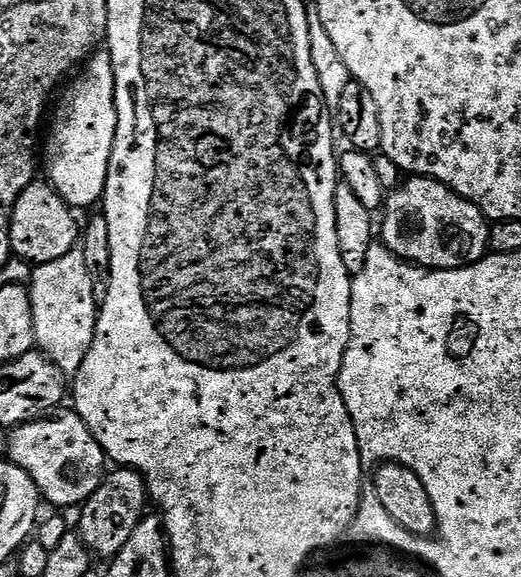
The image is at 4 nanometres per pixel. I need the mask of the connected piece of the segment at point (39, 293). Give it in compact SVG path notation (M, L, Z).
M76 247L71 253L64 255L64 259L44 263L33 272L30 281L28 280L28 288L32 303L34 344L59 373L78 373L84 363L84 355L88 355L92 347L100 308L99 298L94 295L88 263L84 263L81 248Z

